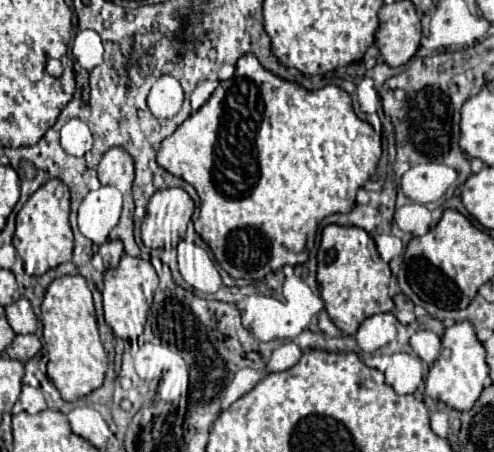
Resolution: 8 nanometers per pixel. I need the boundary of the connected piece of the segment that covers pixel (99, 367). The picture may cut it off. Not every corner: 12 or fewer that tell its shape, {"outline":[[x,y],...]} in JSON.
{"outline":[[81,275],[41,303],[47,377],[65,401],[101,387],[107,353]]}

